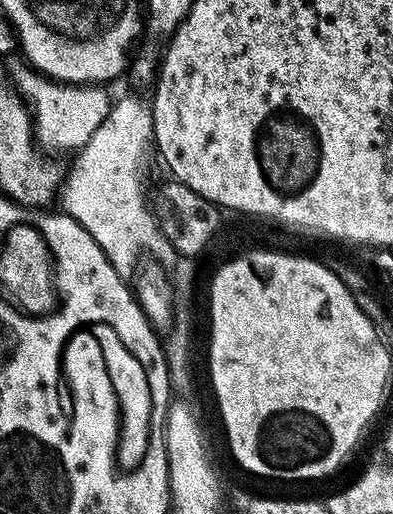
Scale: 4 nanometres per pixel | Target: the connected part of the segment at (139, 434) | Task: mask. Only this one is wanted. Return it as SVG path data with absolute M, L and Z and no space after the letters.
M97 327L97 337L101 345L105 347L109 373L115 373L115 377L119 377L119 381L115 381L111 389L113 389L113 401L121 401L123 413L125 413L125 431L123 431L121 457L119 457L119 461L123 461L119 479L123 479L123 477L131 477L133 473L137 473L147 461L147 455L153 443L153 415L155 415L153 389L149 383L149 373L145 369L145 363L141 363L135 357L135 353L125 343L119 341L119 333L111 333L107 327Z

